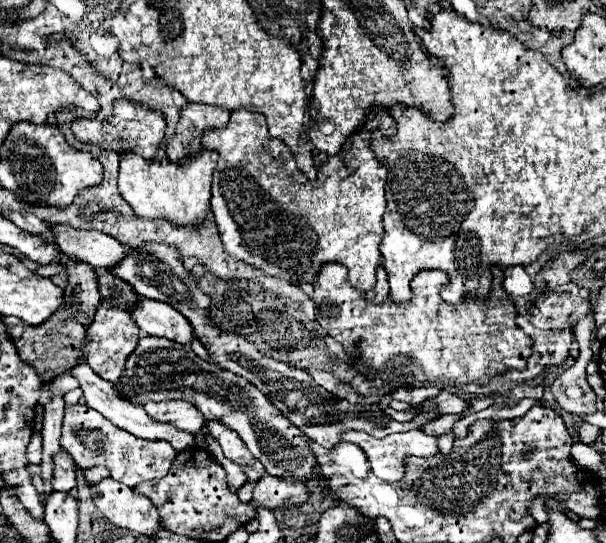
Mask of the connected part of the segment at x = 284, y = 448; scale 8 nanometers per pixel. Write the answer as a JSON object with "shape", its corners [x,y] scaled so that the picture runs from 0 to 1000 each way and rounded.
{"shape":[[[238,617],[211,657],[205,694],[191,716],[228,742],[304,735],[323,746],[343,775],[363,775],[389,794],[446,875],[479,878],[502,890],[521,878],[521,838],[495,790],[482,783],[482,775],[475,775],[475,768],[469,768],[469,761],[462,761],[413,702],[330,661],[310,635],[290,635],[290,628],[277,628],[274,621]]]}

